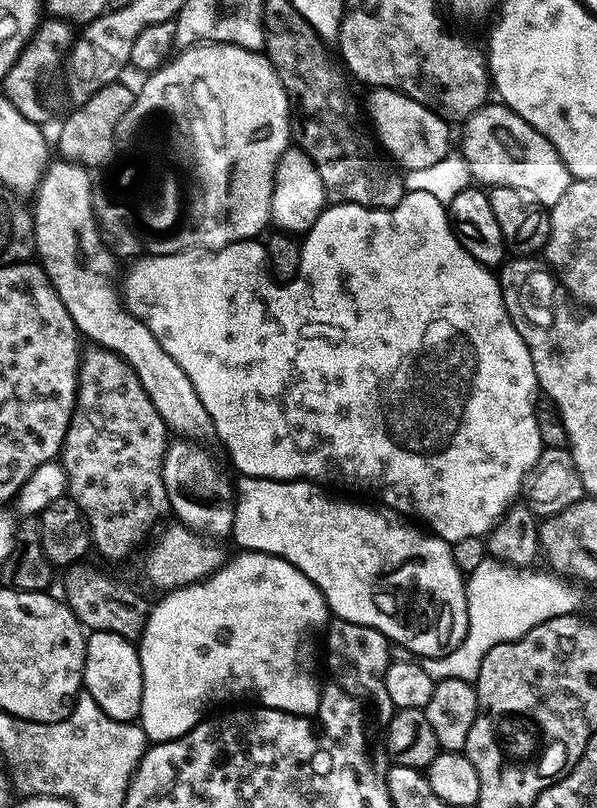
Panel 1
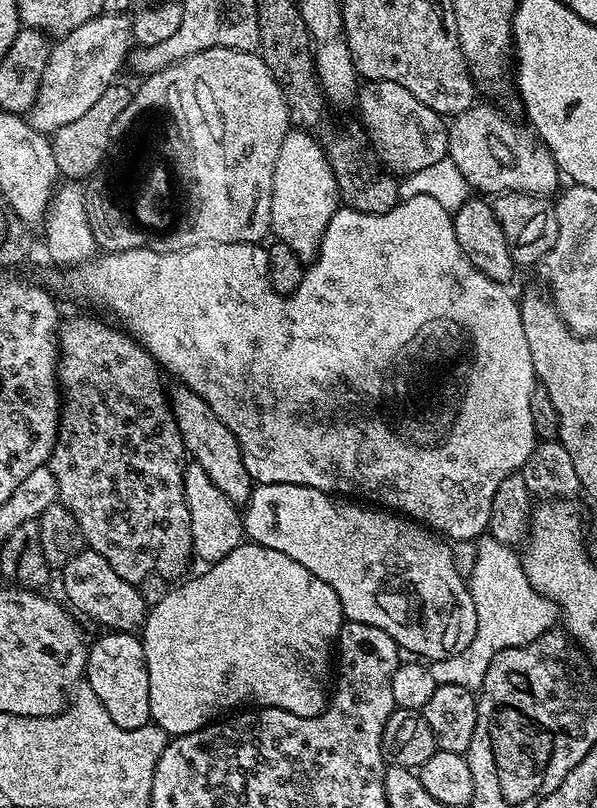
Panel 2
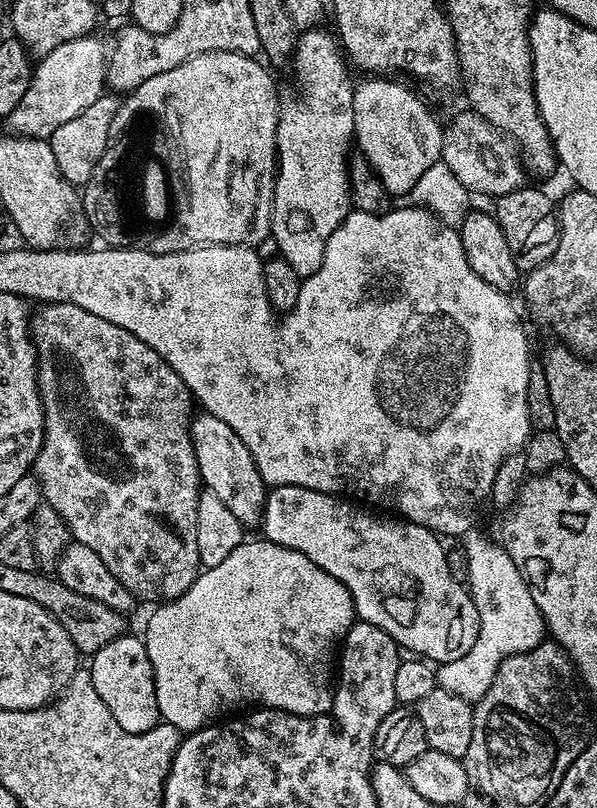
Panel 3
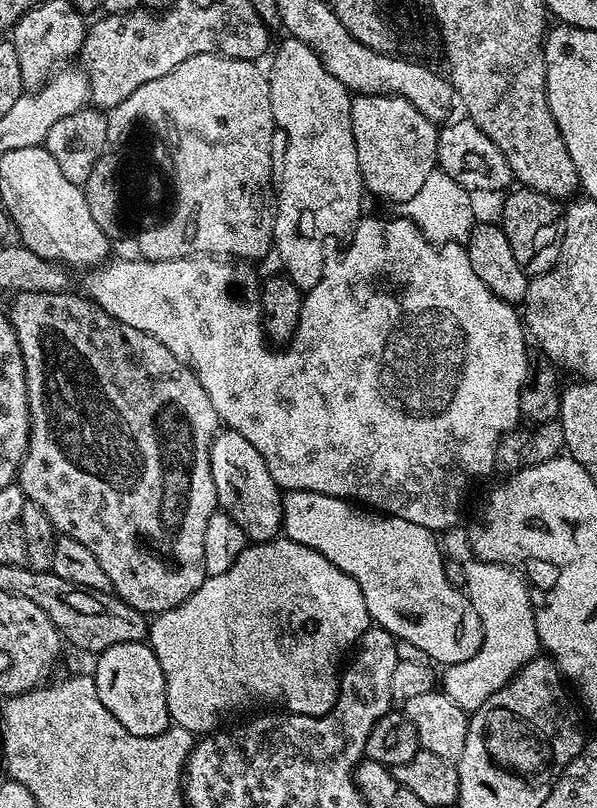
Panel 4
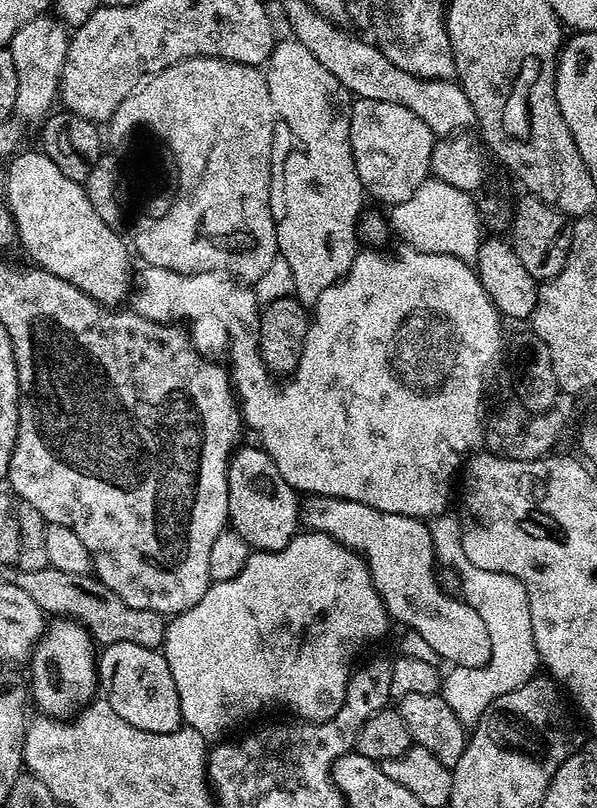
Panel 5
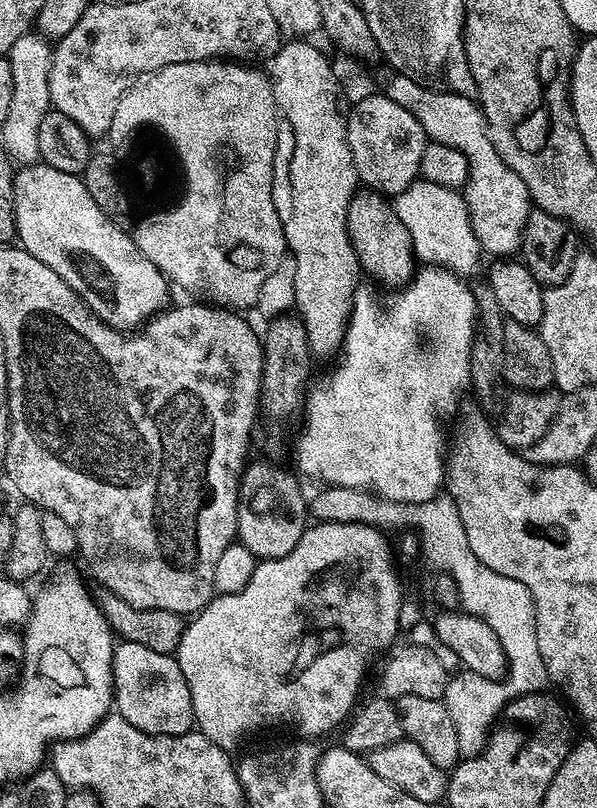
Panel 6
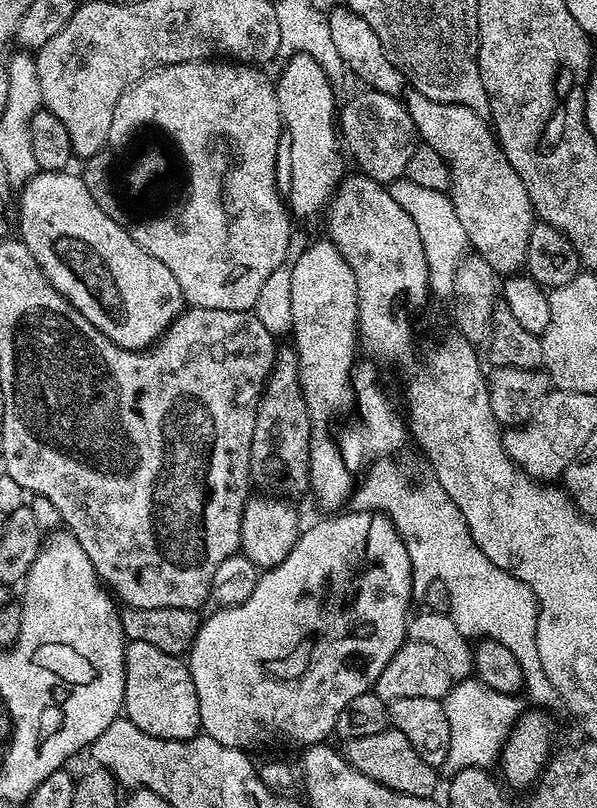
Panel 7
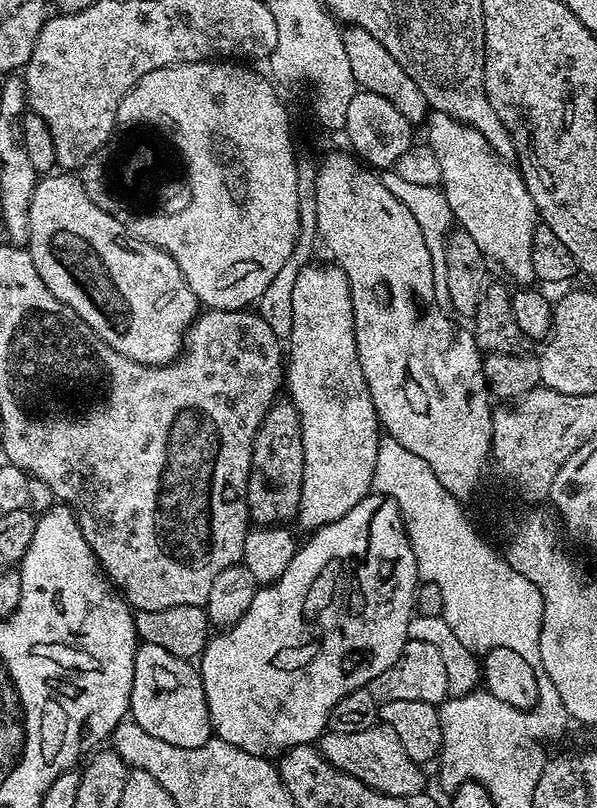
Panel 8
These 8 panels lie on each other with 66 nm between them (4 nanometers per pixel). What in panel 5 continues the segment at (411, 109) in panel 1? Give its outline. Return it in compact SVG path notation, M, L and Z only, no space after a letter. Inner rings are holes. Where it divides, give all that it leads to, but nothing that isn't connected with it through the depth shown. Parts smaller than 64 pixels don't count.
M357 99L350 114L350 150L354 154L354 166L365 193L385 206L406 202L414 190L429 179L432 167L430 154L434 137L430 126L418 118L406 106L394 102L374 102Z

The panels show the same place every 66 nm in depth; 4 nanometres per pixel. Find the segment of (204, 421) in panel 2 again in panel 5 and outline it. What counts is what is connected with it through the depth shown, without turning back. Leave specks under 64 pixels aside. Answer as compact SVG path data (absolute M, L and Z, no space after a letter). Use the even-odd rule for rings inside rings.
M259 446L253 448L237 447L232 453L232 459L228 462L228 522L231 531L239 534L248 543L249 549L257 552L277 552L296 537L298 529L301 527L300 506L301 497L296 489L292 488L278 474L278 466L266 454L264 449Z

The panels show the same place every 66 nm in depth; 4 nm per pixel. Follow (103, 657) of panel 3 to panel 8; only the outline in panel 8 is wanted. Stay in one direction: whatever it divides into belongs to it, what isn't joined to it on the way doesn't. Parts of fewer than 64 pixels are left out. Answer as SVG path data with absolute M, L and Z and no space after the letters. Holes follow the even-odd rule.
M141 643L134 658L134 686L128 703L131 719L136 721L146 734L162 738L170 746L197 748L214 733L206 706L206 690L202 686L199 671L189 661L174 658L162 646Z

